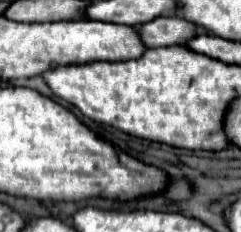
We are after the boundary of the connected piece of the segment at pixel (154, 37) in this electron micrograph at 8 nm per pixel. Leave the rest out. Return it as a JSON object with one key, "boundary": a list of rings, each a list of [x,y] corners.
{"boundary":[[[168,16],[138,26],[138,32],[148,48],[158,48],[158,46],[186,46],[186,42],[196,36],[196,28],[198,28],[196,24],[184,18]]]}

